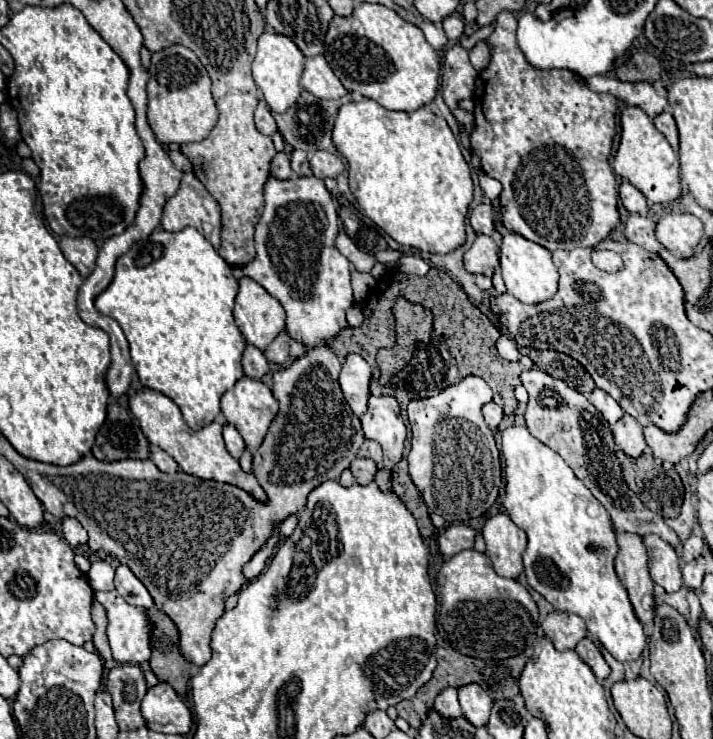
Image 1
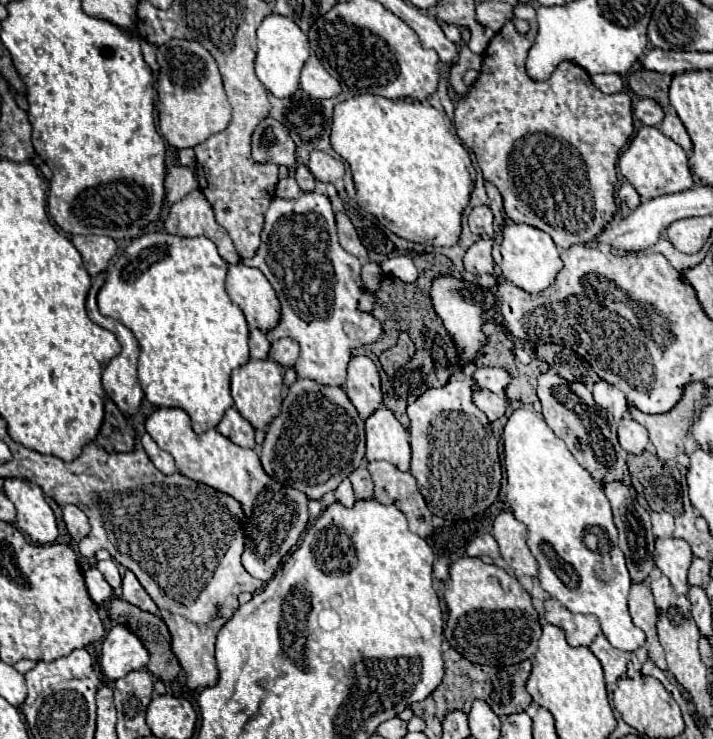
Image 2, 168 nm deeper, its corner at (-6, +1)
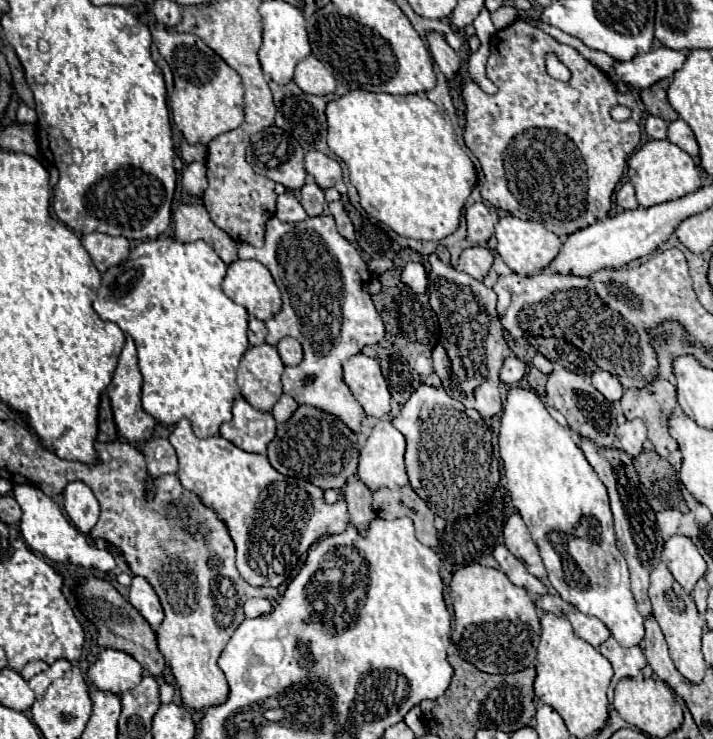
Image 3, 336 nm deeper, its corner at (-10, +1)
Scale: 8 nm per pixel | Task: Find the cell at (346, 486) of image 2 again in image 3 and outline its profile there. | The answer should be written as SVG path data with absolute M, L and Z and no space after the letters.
M182 419L172 435L168 437L172 447L178 453L180 471L178 477L182 485L194 493L206 507L214 509L218 519L226 525L234 545L236 545L236 569L244 577L246 583L252 587L282 587L286 581L290 581L292 573L298 567L298 561L308 553L310 545L314 545L318 539L326 535L342 533L348 527L348 515L346 515L346 501L340 499L334 505L328 505L324 501L324 491L310 481L302 479L290 479L286 475L280 475L268 461L266 455L246 453L226 441L224 437L208 437L198 439L190 427L188 419Z

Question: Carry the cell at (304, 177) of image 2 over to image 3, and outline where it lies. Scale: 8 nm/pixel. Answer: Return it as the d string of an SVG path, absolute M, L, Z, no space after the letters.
M308 179L308 183L300 189L300 203L308 217L318 217L324 213L324 191Z

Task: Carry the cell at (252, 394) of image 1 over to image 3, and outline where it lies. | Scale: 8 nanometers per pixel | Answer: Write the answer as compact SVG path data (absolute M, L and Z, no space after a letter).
M262 343L250 347L238 367L238 385L242 397L250 405L256 405L256 409L270 413L278 397L282 395L282 371L284 365L272 345Z

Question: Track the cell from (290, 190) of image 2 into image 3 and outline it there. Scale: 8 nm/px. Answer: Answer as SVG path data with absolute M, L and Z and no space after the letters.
M286 191L284 195L278 197L276 203L276 213L274 213L282 223L300 223L304 221L308 215L304 213L300 201L296 199L296 195L292 191Z

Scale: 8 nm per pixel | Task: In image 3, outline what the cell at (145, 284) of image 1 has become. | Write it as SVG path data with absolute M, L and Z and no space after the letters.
M162 237L136 245L126 261L108 269L102 275L96 299L100 319L116 323L136 343L138 367L144 379L142 409L162 425L176 425L180 419L188 419L196 437L218 435L220 425L232 419L232 403L240 395L236 371L248 349L248 311L224 295L220 287L224 275L224 261L204 241L180 243L172 237Z

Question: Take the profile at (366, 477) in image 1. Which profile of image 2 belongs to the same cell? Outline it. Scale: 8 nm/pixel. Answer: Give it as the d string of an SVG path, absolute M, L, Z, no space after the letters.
M358 467L356 471L352 471L352 473L350 473L350 481L352 481L352 487L354 487L356 499L372 497L374 483L372 483L372 477L370 477L370 473L368 473L366 467Z

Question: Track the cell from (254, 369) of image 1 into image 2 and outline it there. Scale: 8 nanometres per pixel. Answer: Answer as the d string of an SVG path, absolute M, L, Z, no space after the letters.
M250 329L250 359L258 361L258 359L266 359L268 351L270 351L270 341L266 339L264 333L260 333L260 329Z

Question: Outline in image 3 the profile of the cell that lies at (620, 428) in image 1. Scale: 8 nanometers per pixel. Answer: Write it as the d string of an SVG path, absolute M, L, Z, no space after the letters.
M624 421L622 425L618 425L616 429L616 439L618 439L618 447L624 449L628 455L632 457L638 457L644 449L644 443L646 443L646 429L644 429L644 423L642 421Z

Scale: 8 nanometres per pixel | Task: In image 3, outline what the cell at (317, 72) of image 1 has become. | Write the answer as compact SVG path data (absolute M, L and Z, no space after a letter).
M308 55L306 59L296 63L294 83L304 93L312 93L312 95L328 95L334 93L336 89L336 79L314 55Z

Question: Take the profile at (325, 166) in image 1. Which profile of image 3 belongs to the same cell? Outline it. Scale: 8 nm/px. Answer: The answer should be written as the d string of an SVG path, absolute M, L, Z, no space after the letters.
M310 151L306 153L306 173L312 175L312 179L316 181L316 185L320 189L328 189L334 187L336 181L342 179L342 167L336 159L330 159L328 155L320 153L320 151Z

